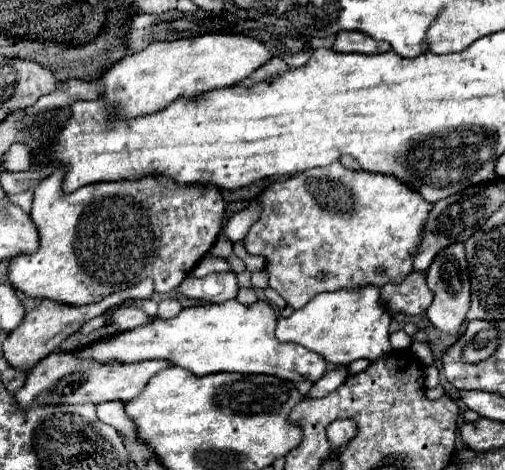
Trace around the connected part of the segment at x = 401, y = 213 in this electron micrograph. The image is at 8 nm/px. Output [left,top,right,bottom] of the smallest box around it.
[243,162,431,310]

